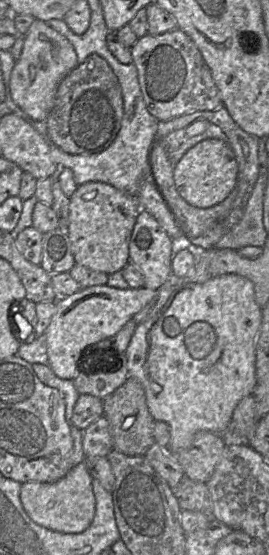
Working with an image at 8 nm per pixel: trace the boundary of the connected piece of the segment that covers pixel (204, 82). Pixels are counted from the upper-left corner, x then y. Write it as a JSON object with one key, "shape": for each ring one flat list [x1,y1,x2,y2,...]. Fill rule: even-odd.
{"shape":[[176,28,159,35,147,33,138,38,130,50,145,106,157,121,168,121,184,114,224,107,220,92,199,49,181,29]]}

